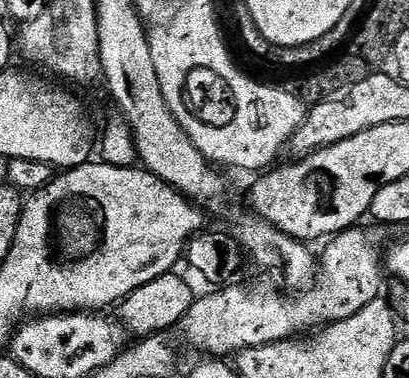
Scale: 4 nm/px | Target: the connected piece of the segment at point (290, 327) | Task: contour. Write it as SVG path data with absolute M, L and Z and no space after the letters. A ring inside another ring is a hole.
M354 227L352 229L344 229L342 233L337 234L328 242L329 245L325 249L325 261L323 257L323 268L320 270L319 276L316 278L315 284L312 287L306 288L298 297L288 297L285 293L280 293L277 289L268 289L265 285L241 285L242 283L230 283L224 287L218 288L216 291L209 291L206 297L198 296L193 302L191 311L187 311L187 315L182 319L179 332L185 336L185 341L193 349L198 349L201 355L208 355L213 359L229 359L238 353L242 353L245 349L251 347L263 347L271 343L279 343L280 341L287 341L296 338L298 335L305 335L308 329L311 331L320 330L322 327L332 325L334 321L342 321L343 319L351 319L351 315L355 315L359 311L363 311L363 307L367 307L367 303L371 303L376 297L382 296L381 290L381 269L383 273L383 245L381 249L381 241L373 233L368 233L367 230L361 229L362 227Z

